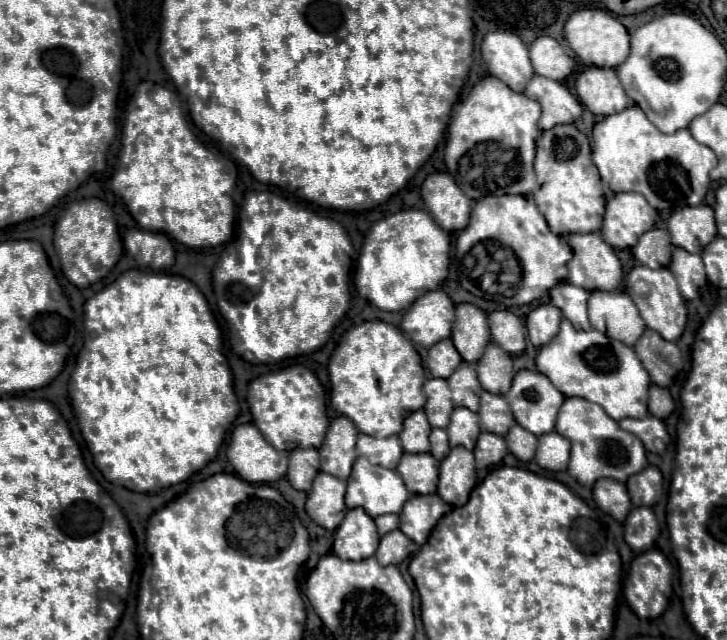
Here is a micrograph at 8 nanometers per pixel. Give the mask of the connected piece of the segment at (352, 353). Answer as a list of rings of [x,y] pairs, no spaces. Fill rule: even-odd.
[[[374,320],[348,330],[328,362],[332,406],[348,416],[362,434],[386,438],[402,432],[406,414],[426,404],[422,384],[426,380],[420,356],[400,328]]]

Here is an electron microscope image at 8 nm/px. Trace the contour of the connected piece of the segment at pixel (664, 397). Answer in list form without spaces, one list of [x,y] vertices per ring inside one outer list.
[[[656,384],[650,386],[650,400],[648,400],[648,410],[656,418],[668,418],[674,410],[674,400],[666,388],[660,388]]]

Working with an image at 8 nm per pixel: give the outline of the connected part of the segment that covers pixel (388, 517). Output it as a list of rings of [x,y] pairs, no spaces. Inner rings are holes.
[[[384,514],[384,516],[374,518],[374,522],[376,522],[376,526],[378,526],[378,534],[382,536],[382,534],[388,534],[390,530],[396,530],[400,520],[398,520],[396,514]]]

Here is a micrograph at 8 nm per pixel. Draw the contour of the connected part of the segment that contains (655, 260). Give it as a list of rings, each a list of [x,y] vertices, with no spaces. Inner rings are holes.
[[[648,230],[634,246],[634,256],[648,268],[664,268],[670,264],[672,242],[666,230]]]

